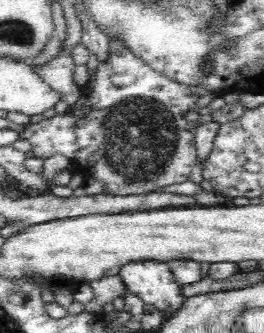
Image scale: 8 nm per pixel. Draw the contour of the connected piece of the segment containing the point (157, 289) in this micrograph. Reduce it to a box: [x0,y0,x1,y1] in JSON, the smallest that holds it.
[118,259,185,312]

